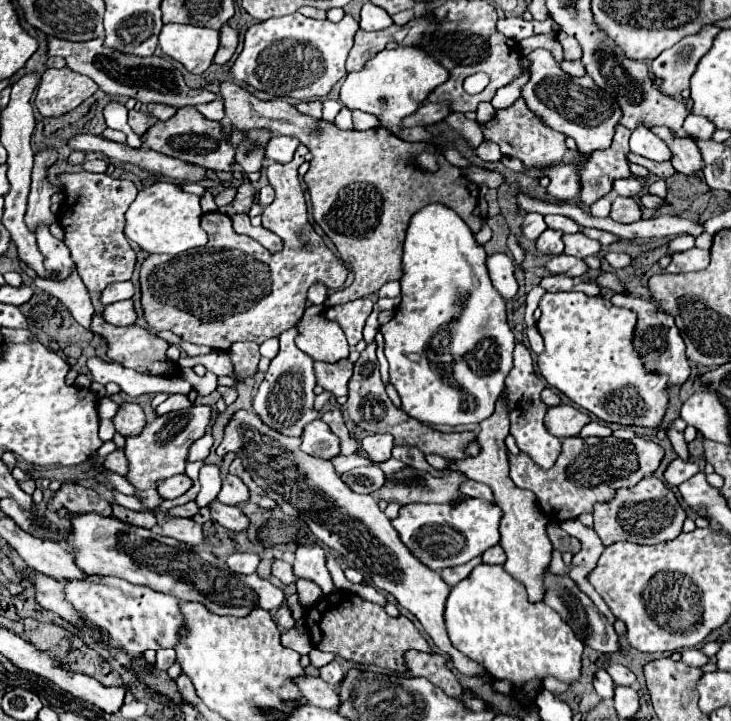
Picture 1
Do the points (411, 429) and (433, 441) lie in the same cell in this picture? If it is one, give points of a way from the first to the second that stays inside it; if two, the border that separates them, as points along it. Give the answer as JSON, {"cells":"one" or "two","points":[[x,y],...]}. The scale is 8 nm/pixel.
{"cells":"one","points":[[422,436]]}

